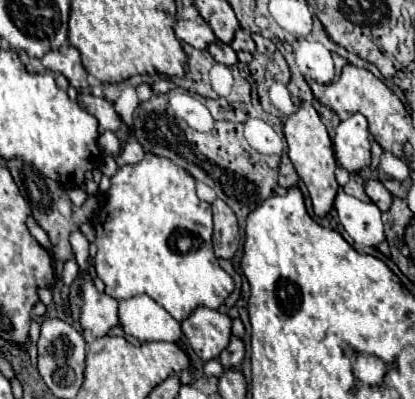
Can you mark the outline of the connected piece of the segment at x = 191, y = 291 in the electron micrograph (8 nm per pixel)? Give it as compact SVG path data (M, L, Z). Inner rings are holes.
M145 154L141 162L117 168L111 176L111 188L105 194L105 202L101 204L93 226L97 246L95 272L105 282L105 294L115 300L147 294L175 320L183 322L199 306L217 310L235 288L233 278L219 266L219 258L211 246L211 206L197 198L195 178L163 156Z

